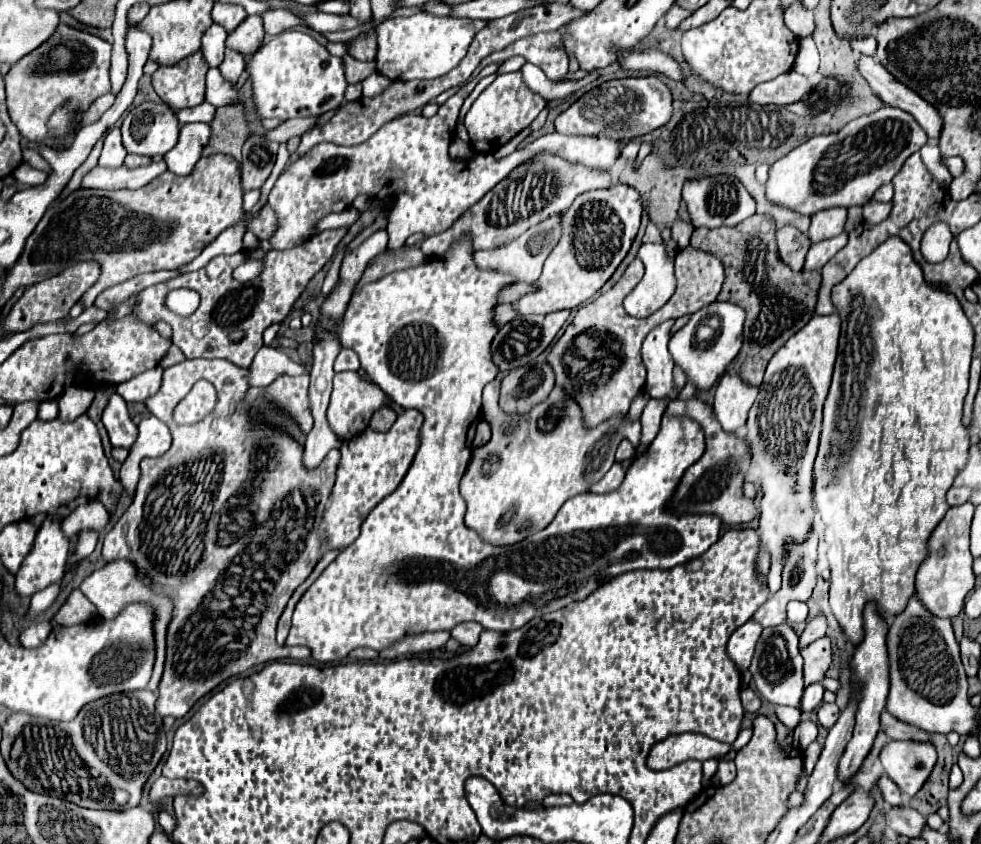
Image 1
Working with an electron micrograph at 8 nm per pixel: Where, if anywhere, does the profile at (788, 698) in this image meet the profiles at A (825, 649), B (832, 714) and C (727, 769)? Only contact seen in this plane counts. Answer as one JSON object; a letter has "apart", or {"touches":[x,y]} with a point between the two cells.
{"A":{"touches":[802,667]},"B":"apart","C":"apart"}

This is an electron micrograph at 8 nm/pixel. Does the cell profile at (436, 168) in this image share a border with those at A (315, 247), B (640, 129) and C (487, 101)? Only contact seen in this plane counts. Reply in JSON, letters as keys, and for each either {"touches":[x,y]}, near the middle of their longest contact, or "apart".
{"A":{"touches":[295,245]},"B":{"touches":[589,134]},"C":{"touches":[485,153]}}

